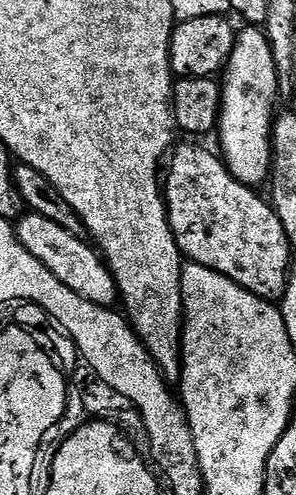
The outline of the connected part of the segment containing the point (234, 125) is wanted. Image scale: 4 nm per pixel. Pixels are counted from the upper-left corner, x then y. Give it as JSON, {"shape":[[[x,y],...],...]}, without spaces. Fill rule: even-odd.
{"shape":[[[246,27],[235,36],[230,50],[230,58],[226,61],[221,74],[220,88],[222,90],[222,105],[216,126],[216,138],[222,144],[221,156],[226,162],[226,168],[240,183],[251,187],[265,186],[270,175],[272,164],[272,126],[276,116],[274,100],[279,100],[278,72],[272,55],[272,47],[268,43],[265,32],[258,27]]]}

